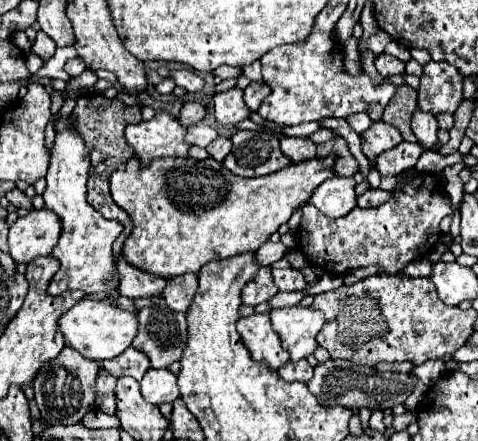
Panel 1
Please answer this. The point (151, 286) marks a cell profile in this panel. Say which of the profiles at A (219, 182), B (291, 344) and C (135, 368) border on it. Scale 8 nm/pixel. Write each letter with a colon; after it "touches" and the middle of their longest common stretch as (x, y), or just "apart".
A: touches (142, 270)
B: apart
C: apart

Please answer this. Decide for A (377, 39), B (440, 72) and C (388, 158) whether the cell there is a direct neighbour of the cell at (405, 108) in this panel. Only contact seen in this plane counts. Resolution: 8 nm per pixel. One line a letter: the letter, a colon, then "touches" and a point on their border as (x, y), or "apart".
A: apart
B: touches (417, 98)
C: touches (410, 141)

